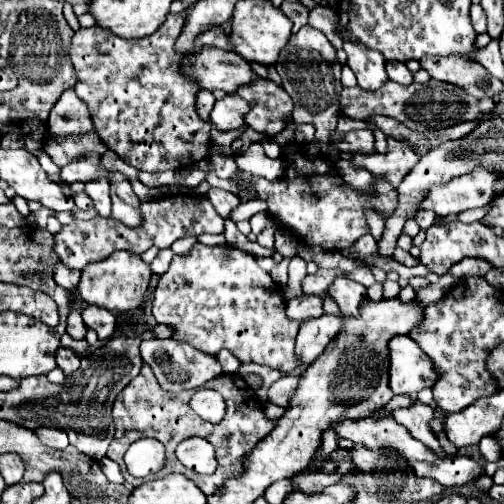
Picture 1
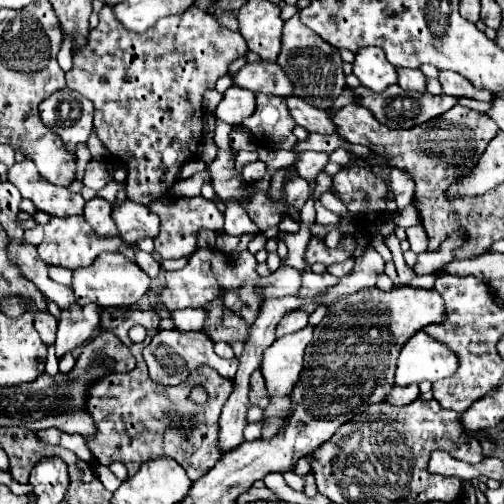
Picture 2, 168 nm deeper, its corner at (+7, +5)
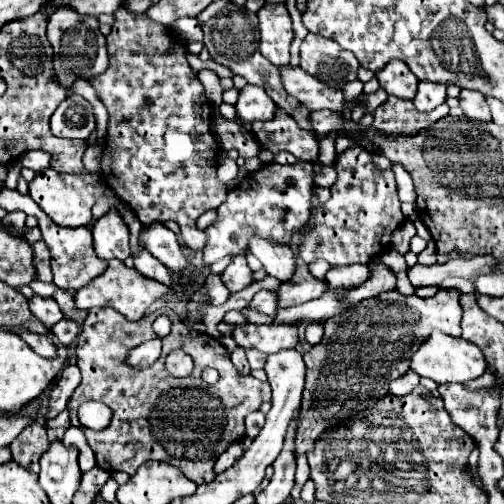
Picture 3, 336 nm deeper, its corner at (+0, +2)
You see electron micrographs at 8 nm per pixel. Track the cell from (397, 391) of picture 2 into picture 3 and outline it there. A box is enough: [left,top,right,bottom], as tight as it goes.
[390,370,420,396]

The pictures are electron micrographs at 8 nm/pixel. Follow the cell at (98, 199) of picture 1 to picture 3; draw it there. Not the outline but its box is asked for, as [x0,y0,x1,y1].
[92,208,130,260]

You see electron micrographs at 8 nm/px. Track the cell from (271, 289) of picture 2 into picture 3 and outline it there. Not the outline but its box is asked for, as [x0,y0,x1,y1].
[248,290,278,316]

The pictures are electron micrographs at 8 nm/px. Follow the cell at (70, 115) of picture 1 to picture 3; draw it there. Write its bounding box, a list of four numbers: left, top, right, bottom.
[50,96,94,140]

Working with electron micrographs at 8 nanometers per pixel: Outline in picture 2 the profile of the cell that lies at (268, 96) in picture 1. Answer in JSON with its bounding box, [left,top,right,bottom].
[243,97,299,151]

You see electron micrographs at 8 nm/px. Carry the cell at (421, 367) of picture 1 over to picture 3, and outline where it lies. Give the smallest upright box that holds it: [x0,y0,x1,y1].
[410,332,486,384]

